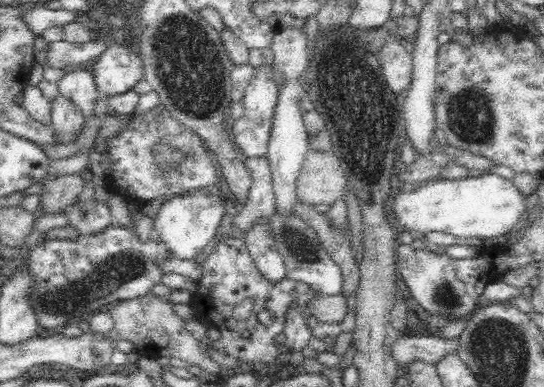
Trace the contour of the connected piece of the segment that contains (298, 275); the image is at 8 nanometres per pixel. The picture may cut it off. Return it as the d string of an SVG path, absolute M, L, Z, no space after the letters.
M274 213L270 218L270 225L275 246L286 266L287 279L304 282L321 295L336 295L342 292L344 278L340 266L327 255L327 251L318 241L317 233L311 230L305 221L295 215L281 217Z

